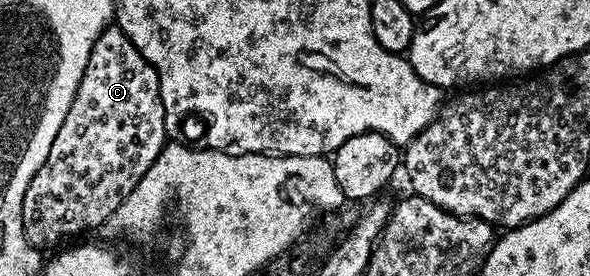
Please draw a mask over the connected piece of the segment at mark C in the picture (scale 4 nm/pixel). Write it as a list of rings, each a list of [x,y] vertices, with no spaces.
[[[111,24],[92,44],[72,108],[68,108],[60,132],[49,139],[50,151],[42,167],[29,175],[30,183],[21,202],[26,238],[33,246],[45,250],[86,230],[103,227],[167,142],[156,68],[140,56],[117,24]]]

